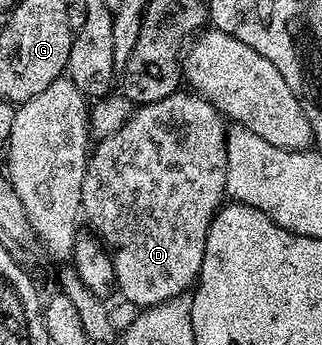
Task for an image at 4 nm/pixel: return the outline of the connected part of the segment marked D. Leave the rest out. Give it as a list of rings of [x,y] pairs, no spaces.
[[[179,91],[160,99],[156,103],[137,106],[131,112],[120,131],[101,138],[98,145],[93,146],[86,163],[86,174],[82,184],[82,211],[85,220],[90,220],[89,228],[100,238],[103,246],[112,254],[114,259],[114,283],[121,300],[131,301],[139,307],[159,305],[173,297],[183,296],[197,282],[198,272],[204,263],[204,247],[208,239],[208,231],[214,216],[224,204],[226,192],[226,172],[228,171],[228,159],[226,158],[226,135],[228,132],[227,122],[221,113],[210,102],[199,97],[193,91]]]

